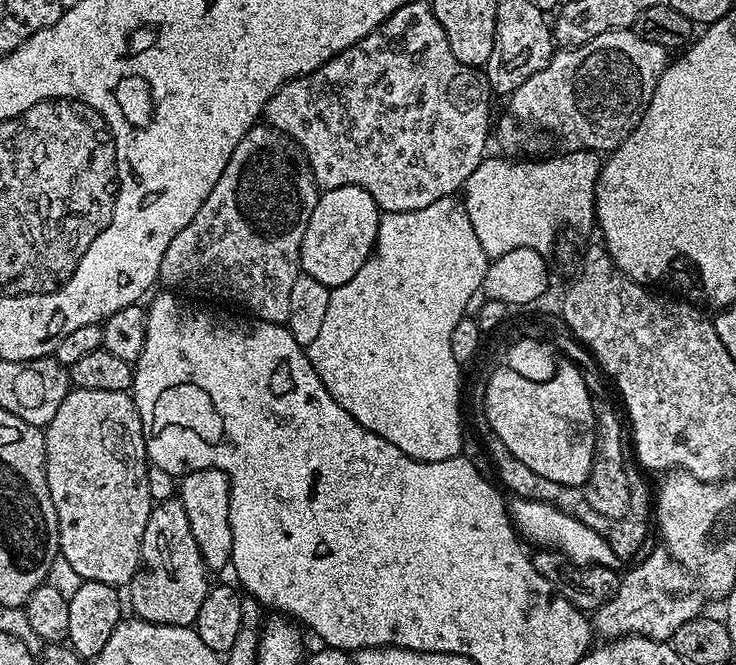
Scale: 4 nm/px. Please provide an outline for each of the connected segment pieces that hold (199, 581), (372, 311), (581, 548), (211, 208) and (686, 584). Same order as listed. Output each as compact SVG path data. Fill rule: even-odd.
M178 498L159 501L146 522L146 534L142 534L140 569L126 588L127 603L132 603L131 615L166 626L195 625L210 587L208 576L210 570L204 565L198 542L194 542L194 530L190 530L182 502Z
M443 196L438 202L430 202L430 206L422 206L422 210L417 212L386 212L381 215L378 226L378 238L376 247L372 250L372 256L342 286L331 289L330 307L326 309L326 319L322 321L322 327L318 329L318 338L314 342L306 345L306 351L318 378L330 390L334 402L350 414L366 430L386 438L386 442L394 442L402 454L406 454L415 460L425 460L426 462L442 462L455 456L461 455L464 448L464 428L460 425L460 372L462 366L454 358L454 353L450 350L450 338L454 338L454 326L465 319L468 303L472 300L475 292L479 293L484 287L484 275L490 263L489 256L483 252L482 245L478 242L478 237L474 234L474 229L470 224L470 216L464 209L463 203L459 199Z
M511 495L507 499L508 516L516 527L517 533L525 540L530 540L537 547L554 548L561 551L568 560L580 567L600 565L603 568L619 569L622 561L612 546L598 534L578 520L573 514L564 513L555 505L542 500L524 499Z
M264 122L257 123L255 128L251 128L244 135L242 142L238 142L238 146L234 146L234 154L230 154L230 162L226 162L226 170L222 170L222 178L218 178L214 190L210 190L206 202L202 202L202 207L198 209L198 214L194 214L194 218L190 218L190 223L186 225L186 230L178 230L178 234L174 234L174 242L170 242L170 246L166 246L166 254L162 254L159 283L168 290L189 288L190 291L197 292L200 296L213 296L216 300L229 300L230 303L245 308L248 311L245 313L249 317L287 325L290 318L290 290L296 279L302 275L300 270L302 234L306 234L306 225L310 222L310 214L314 214L317 199L316 179L310 170L308 159L304 157L304 151L277 128L269 128Z
M657 546L641 564L620 576L614 598L591 613L590 623L593 633L597 637L604 636L600 638L605 641L618 640L622 636L645 636L668 642L682 622L690 622L705 611L704 599L705 593L698 587L696 577L687 572L667 548Z

